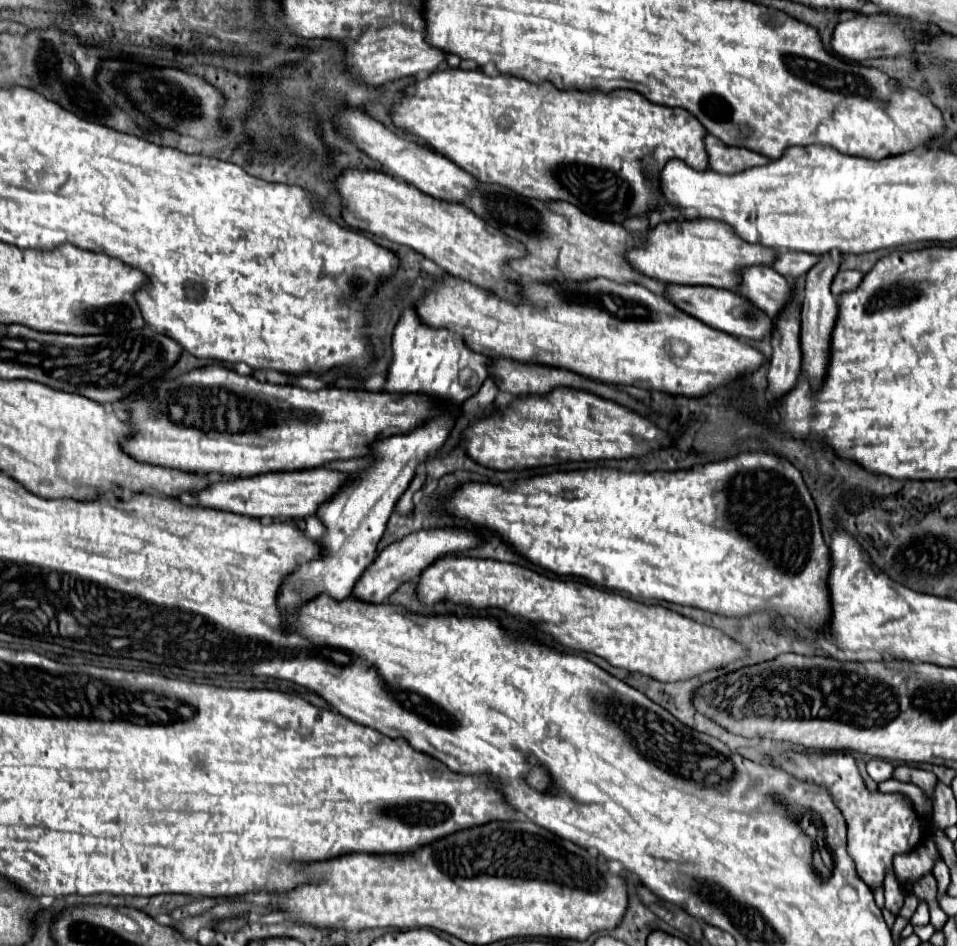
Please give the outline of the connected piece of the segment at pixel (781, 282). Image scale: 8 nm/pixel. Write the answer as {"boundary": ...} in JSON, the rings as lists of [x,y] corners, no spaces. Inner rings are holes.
{"boundary":[[[745,266],[741,268],[741,284],[737,294],[747,298],[759,310],[767,312],[771,318],[781,312],[785,300],[791,296],[787,280],[775,272],[771,266]]]}

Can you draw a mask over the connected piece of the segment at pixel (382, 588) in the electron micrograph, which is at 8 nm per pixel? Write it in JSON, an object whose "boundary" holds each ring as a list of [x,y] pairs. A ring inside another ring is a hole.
{"boundary":[[[439,528],[439,530],[419,530],[413,532],[409,536],[405,536],[399,542],[389,544],[383,552],[377,554],[377,558],[373,560],[373,564],[363,572],[363,576],[355,582],[351,596],[355,596],[357,600],[369,602],[369,604],[383,604],[385,598],[389,598],[399,584],[417,578],[425,566],[429,566],[433,560],[445,556],[445,554],[453,554],[459,550],[469,550],[473,546],[477,546],[479,540],[475,534],[467,532],[467,530],[455,530],[455,528]]]}

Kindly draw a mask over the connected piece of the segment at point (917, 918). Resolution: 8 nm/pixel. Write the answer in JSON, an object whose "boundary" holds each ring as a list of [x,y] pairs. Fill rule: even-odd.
{"boundary":[[[919,900],[919,906],[917,906],[917,910],[915,910],[913,918],[911,918],[911,924],[913,926],[917,926],[917,924],[929,924],[929,904],[927,902]]]}

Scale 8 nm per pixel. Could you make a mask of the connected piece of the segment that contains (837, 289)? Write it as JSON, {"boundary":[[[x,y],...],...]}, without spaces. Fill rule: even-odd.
{"boundary":[[[841,270],[841,272],[837,272],[837,276],[835,276],[833,284],[831,284],[833,296],[839,296],[843,292],[849,292],[849,290],[857,288],[861,278],[863,278],[863,274],[859,270]]]}

